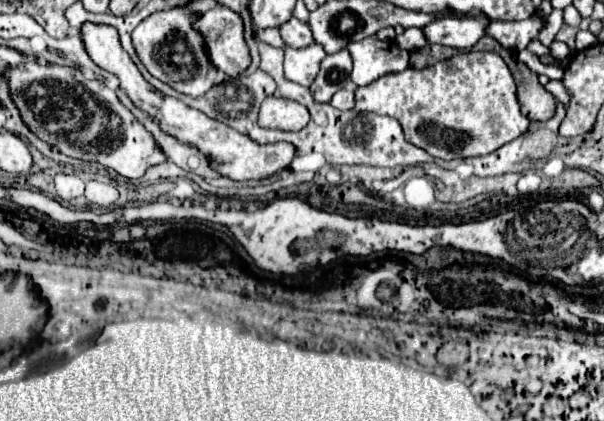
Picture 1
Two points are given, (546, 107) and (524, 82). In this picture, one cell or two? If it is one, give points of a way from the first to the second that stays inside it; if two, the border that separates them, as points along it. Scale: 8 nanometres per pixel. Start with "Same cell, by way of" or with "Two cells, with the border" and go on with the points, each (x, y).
Same cell, by way of (537, 94)

